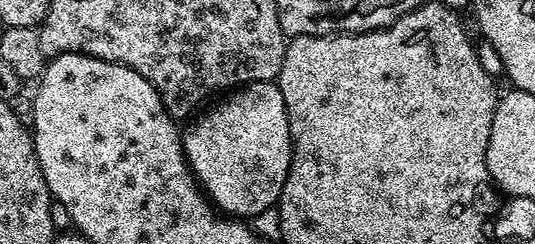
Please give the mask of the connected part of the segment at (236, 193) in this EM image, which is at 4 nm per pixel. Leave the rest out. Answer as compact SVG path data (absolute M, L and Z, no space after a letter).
M249 82L245 86L238 87L234 92L228 93L224 98L227 99L224 102L217 103L212 110L205 111L188 130L184 129L182 131L183 154L187 158L187 165L190 166L191 173L195 176L195 181L199 183L204 195L206 195L216 211L240 220L252 220L251 218L265 213L270 206L272 209L278 203L281 196L281 188L285 184L285 176L291 167L291 133L289 132L285 100L275 82Z

